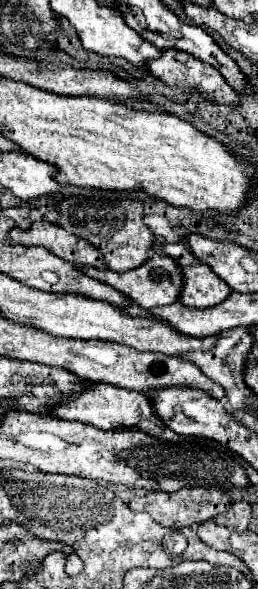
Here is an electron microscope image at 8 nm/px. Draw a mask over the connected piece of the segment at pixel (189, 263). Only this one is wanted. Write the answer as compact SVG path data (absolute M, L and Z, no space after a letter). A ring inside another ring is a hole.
M162 242L162 244L156 244L154 250L164 252L172 260L176 260L176 264L180 266L182 276L184 276L180 302L184 306L212 308L220 304L232 292L228 290L224 282L220 282L220 278L214 272L210 272L206 264L200 264L200 260L192 258L192 252L188 252L184 242L176 242L176 244Z

